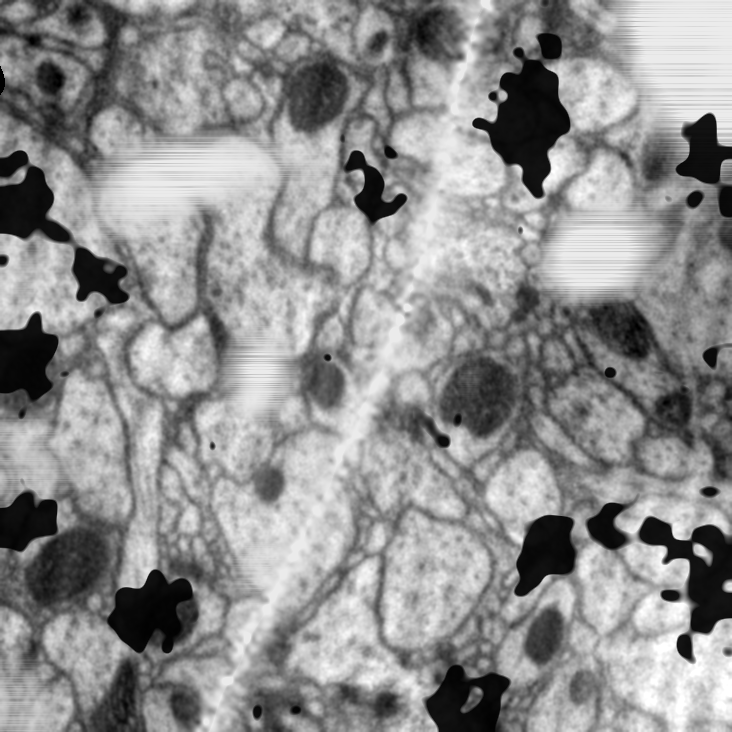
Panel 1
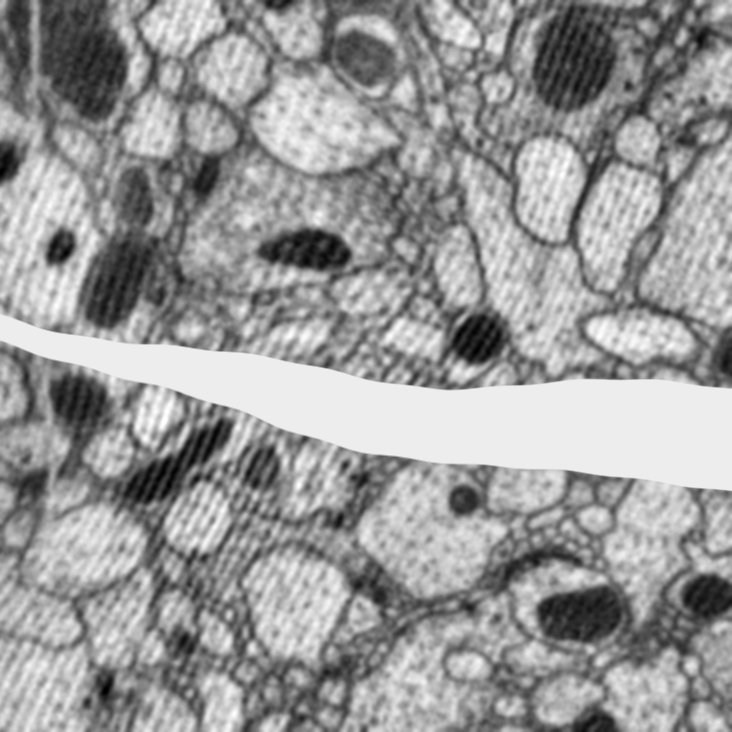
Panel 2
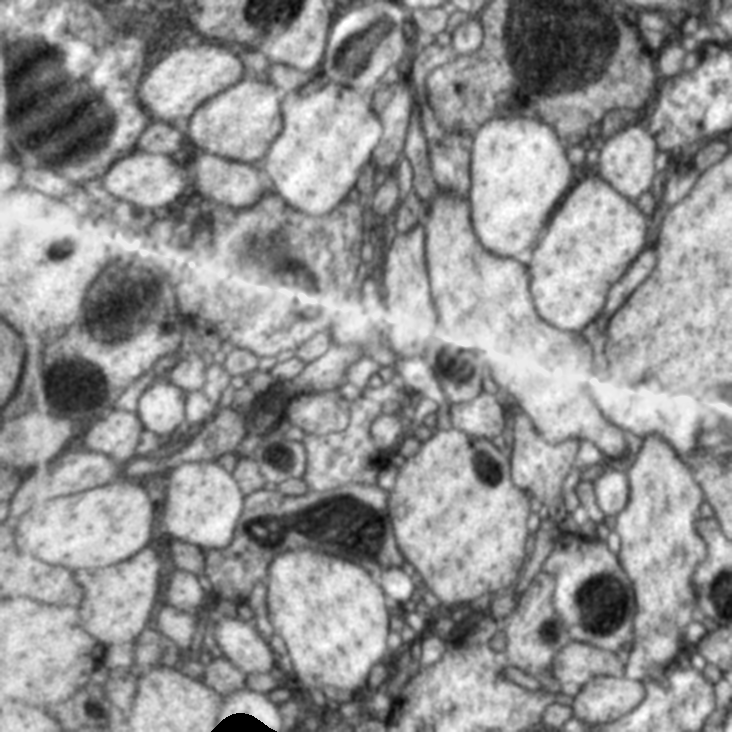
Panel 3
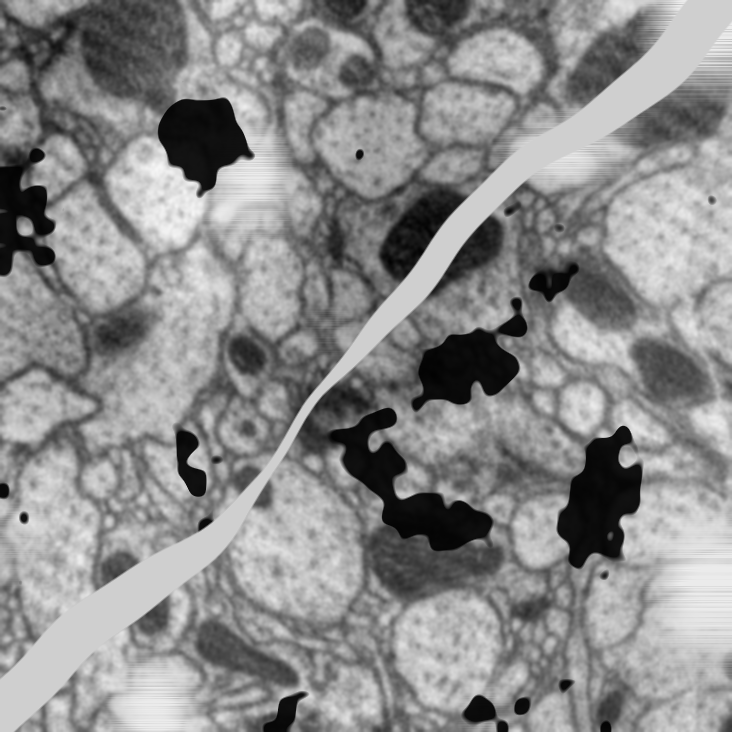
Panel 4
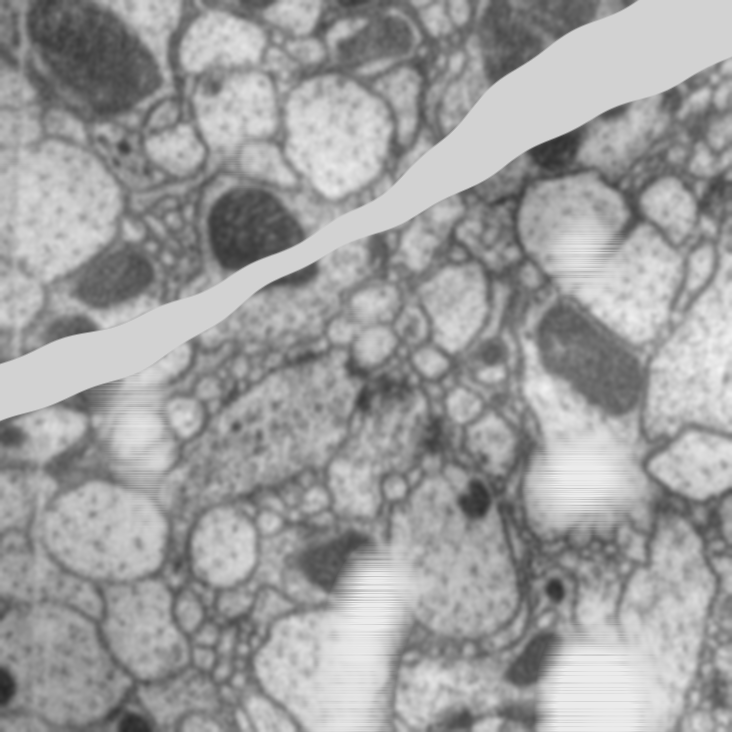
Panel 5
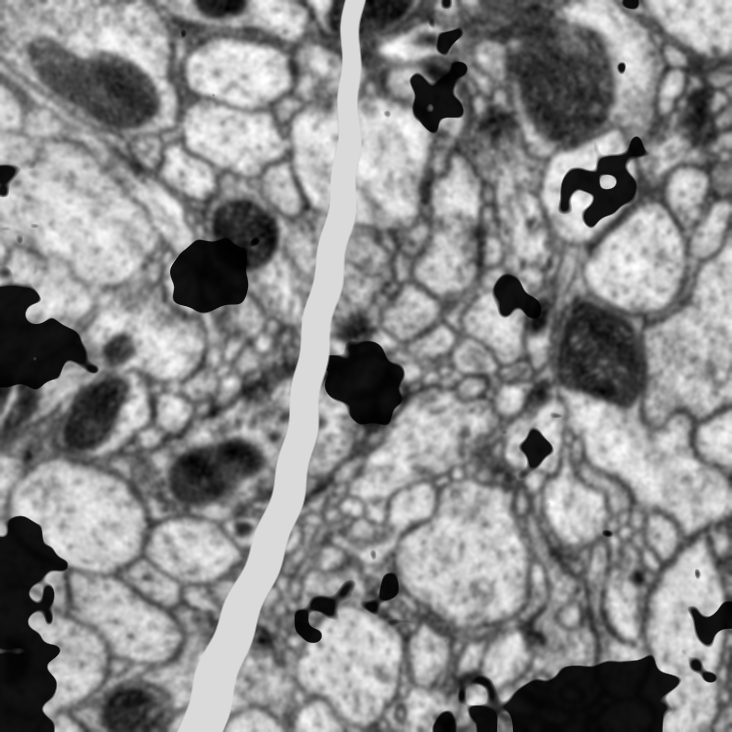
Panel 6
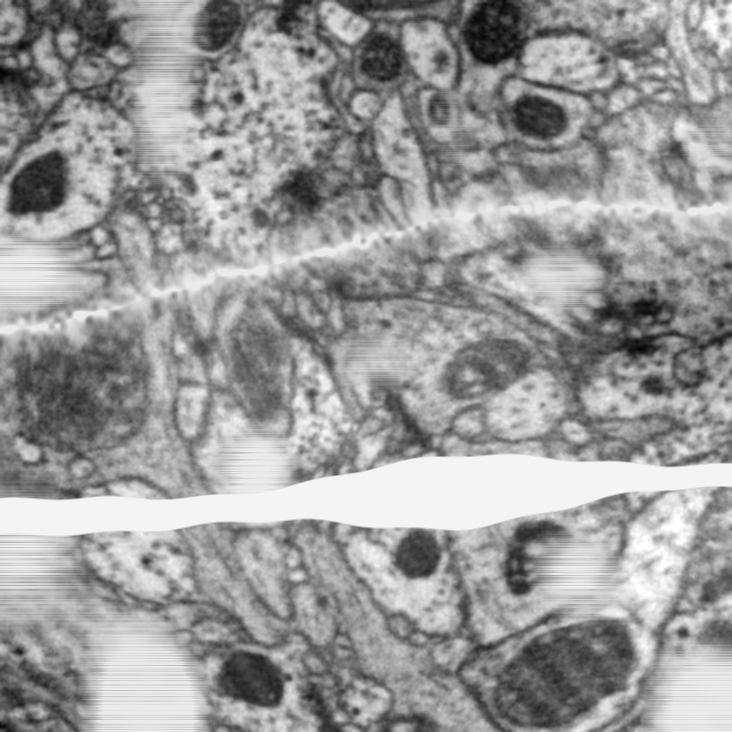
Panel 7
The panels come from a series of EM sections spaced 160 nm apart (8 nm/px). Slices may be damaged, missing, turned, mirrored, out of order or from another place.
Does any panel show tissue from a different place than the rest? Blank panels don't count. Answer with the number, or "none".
7

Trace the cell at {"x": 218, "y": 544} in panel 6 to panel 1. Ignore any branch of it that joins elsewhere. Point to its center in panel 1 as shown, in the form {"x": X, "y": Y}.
{"x": 522, "y": 496}

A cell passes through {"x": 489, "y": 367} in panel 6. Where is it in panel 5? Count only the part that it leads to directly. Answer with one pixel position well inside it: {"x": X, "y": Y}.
{"x": 413, "y": 327}

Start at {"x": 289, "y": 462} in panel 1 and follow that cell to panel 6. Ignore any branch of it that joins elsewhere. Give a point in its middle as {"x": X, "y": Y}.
{"x": 466, "y": 563}

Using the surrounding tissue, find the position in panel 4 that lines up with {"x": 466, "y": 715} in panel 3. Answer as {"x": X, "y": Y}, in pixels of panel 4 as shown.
{"x": 310, "y": 726}

